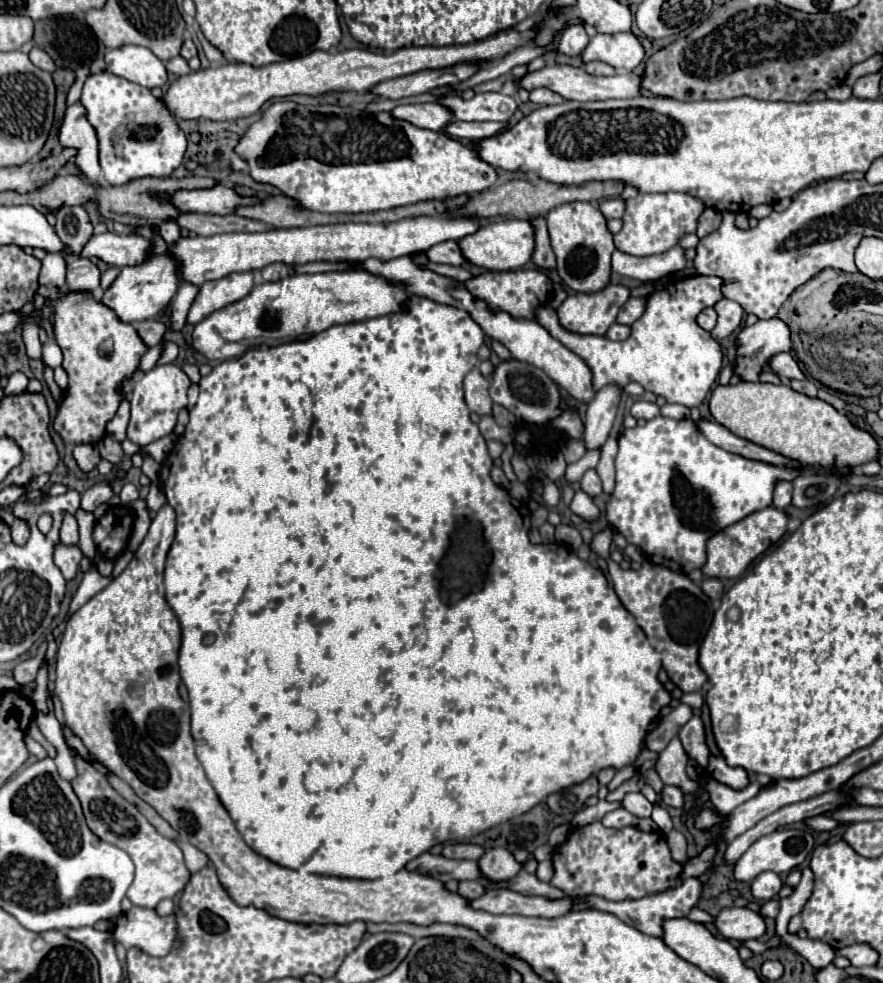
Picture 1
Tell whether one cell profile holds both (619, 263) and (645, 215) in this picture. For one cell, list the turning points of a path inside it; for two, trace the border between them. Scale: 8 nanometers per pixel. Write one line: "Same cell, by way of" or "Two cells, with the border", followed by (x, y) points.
Two cells, with the border (615, 250), (626, 253), (626, 255), (633, 255), (634, 257), (649, 257), (650, 255), (665, 253), (672, 247), (679, 245)

